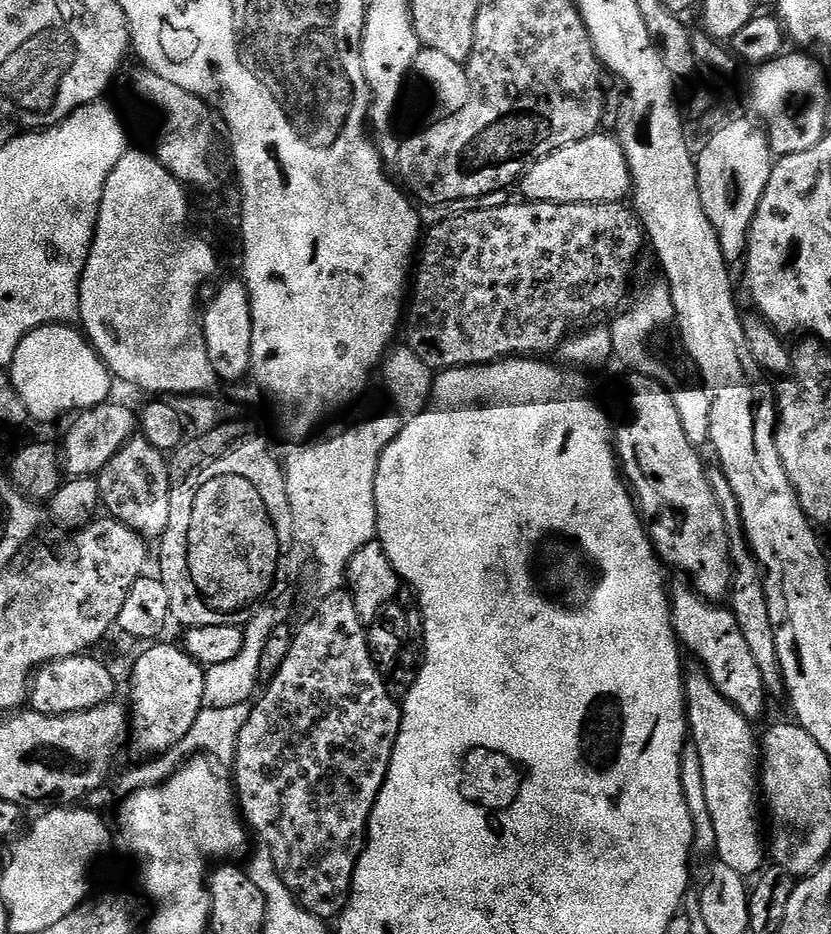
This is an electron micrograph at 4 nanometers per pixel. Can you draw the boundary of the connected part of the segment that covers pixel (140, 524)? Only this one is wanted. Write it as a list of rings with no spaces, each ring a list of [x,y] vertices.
[[[137,434],[124,445],[111,464],[100,473],[100,504],[113,520],[121,520],[145,541],[156,542],[170,526],[170,460],[142,435]]]

